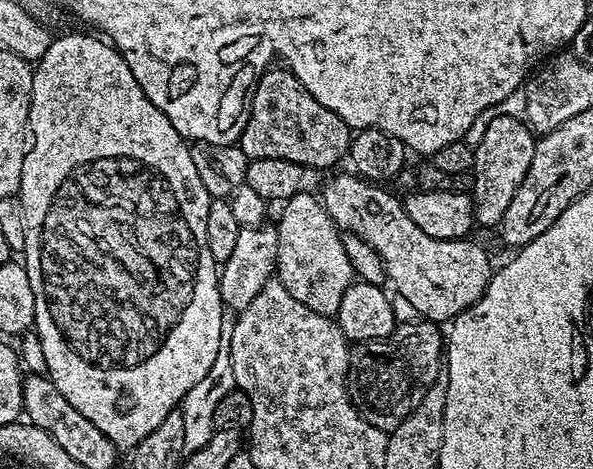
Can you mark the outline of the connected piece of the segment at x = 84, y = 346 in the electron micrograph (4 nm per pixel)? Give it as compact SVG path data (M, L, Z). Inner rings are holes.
M92 32L89 33L65 33L62 37L59 37L59 35L54 36L50 46L47 47L46 54L36 62L33 71L33 90L31 91L28 128L28 132L31 134L31 144L25 154L21 188L19 190L23 211L27 215L27 243L23 250L23 264L27 271L27 279L31 279L31 291L35 291L35 319L33 323L39 339L43 343L43 355L47 358L47 376L55 383L55 387L63 393L67 402L71 403L71 407L75 407L80 415L85 416L91 423L95 423L96 427L99 427L99 431L118 450L124 451L124 449L127 449L127 451L133 451L143 439L147 438L147 435L151 434L151 431L155 431L155 427L158 427L159 423L162 423L163 419L167 418L169 412L176 410L180 406L181 400L187 395L187 391L191 391L191 387L195 387L195 383L199 383L203 379L203 375L207 375L207 371L211 371L211 363L215 363L215 355L219 355L220 323L223 314L221 287L219 284L219 263L215 259L211 259L211 251L207 247L207 207L211 198L207 187L203 187L203 179L199 179L199 171L195 171L195 162L191 160L191 151L186 138L181 137L179 131L175 131L175 127L171 127L171 119L167 119L167 115L163 115L163 111L159 111L159 107L155 107L155 103L151 103L151 99L145 97L143 87L139 87L135 75L131 75L131 67L127 67L127 63L123 60L121 54L113 48L112 44Z

